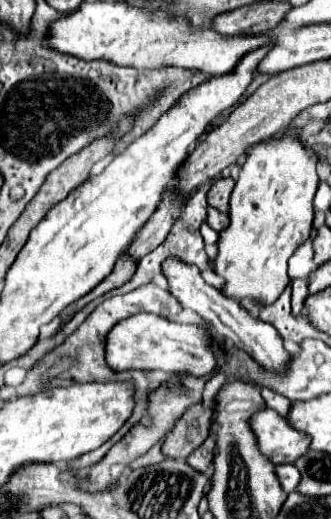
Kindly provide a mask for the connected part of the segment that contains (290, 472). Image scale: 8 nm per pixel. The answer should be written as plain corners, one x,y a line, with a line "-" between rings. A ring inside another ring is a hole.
277,466
275,468
277,476
279,476
279,482
281,482
281,488
289,494
289,492
295,492
299,482
301,482
301,474
295,466

